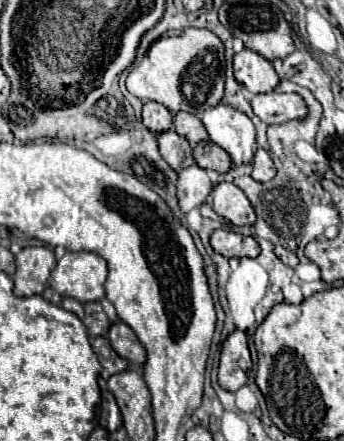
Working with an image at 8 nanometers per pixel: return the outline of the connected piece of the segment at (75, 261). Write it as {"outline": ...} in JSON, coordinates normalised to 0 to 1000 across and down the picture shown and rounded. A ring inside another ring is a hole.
{"outline":[[[262,569],[192,574],[145,619],[140,646],[180,673],[209,673],[233,687],[291,683],[302,673],[302,637],[314,624],[308,592]]]}

